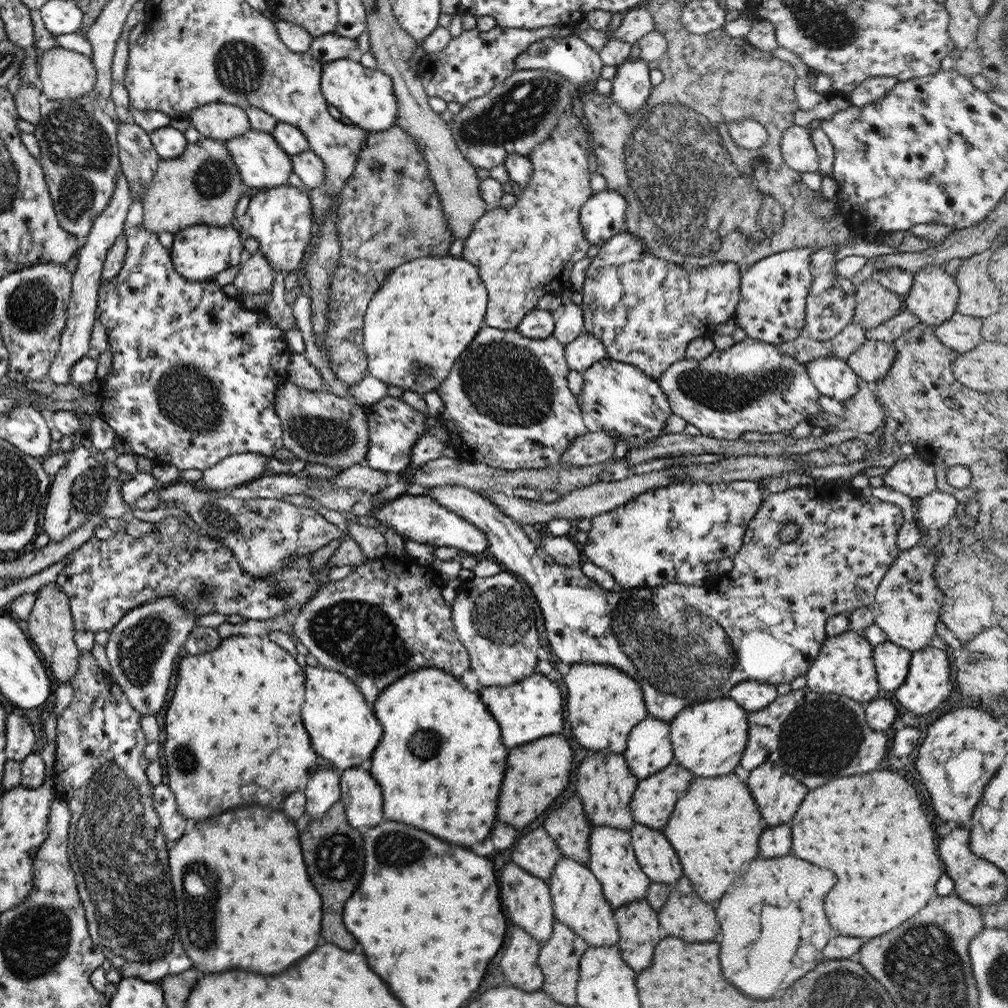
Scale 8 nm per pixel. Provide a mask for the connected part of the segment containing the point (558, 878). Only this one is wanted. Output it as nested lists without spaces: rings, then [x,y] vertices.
[[[563,857],[555,863],[548,880],[552,911],[555,920],[567,925],[588,946],[611,946],[618,941],[618,930],[613,916],[613,909],[602,895],[599,881],[588,870],[588,865]]]

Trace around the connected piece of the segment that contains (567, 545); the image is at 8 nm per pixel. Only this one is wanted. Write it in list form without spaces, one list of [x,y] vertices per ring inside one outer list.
[[[541,530],[541,546],[537,553],[540,555],[552,556],[556,565],[580,566],[582,563],[579,558],[582,556],[580,547],[575,541],[566,536],[553,536]]]

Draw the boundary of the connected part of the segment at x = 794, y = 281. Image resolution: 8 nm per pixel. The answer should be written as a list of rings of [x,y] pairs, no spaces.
[[[809,248],[787,249],[757,260],[741,271],[739,302],[732,319],[747,338],[779,346],[800,336],[804,329],[806,297],[813,280],[812,252]]]

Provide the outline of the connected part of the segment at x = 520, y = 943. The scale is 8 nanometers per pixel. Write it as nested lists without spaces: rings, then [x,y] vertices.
[[[513,925],[507,948],[501,958],[501,970],[509,984],[523,992],[533,992],[542,988],[542,972],[537,964],[540,945],[522,928]]]

